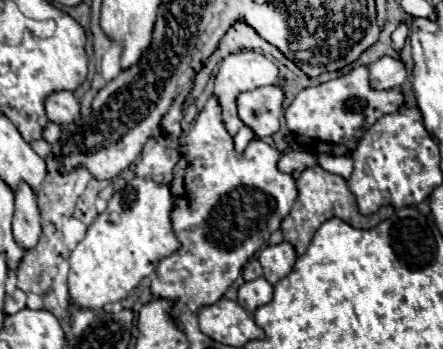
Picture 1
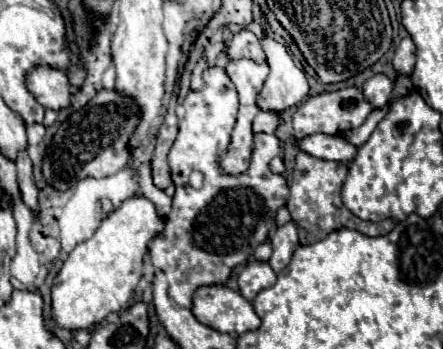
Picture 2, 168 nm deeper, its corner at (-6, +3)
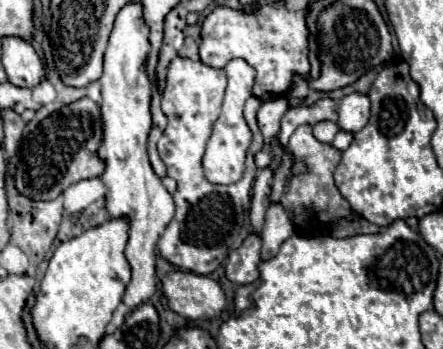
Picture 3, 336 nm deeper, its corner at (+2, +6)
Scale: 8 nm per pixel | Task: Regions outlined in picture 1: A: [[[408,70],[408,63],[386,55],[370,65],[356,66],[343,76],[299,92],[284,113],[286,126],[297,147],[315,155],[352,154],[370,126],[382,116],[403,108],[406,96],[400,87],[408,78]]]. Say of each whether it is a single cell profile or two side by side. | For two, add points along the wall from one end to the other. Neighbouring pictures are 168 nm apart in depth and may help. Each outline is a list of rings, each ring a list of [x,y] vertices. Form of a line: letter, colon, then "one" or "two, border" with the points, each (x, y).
A: two, border (369, 65), (368, 79), (374, 87), (377, 89), (399, 88)

